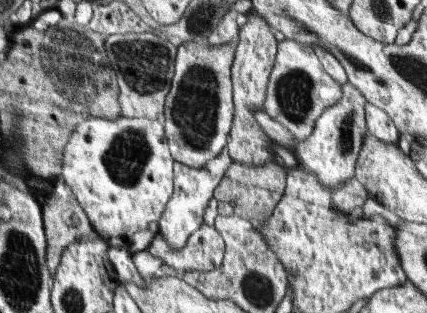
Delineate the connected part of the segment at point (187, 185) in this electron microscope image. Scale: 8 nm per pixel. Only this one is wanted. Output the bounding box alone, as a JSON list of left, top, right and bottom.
[159,150,232,251]

